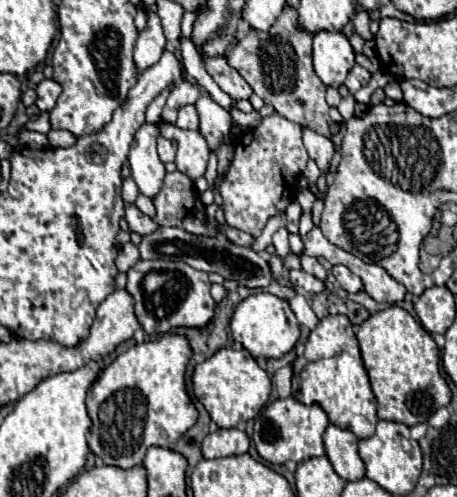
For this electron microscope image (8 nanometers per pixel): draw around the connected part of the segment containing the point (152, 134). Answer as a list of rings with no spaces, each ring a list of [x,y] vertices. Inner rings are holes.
[[[144,124],[130,146],[128,162],[132,170],[132,180],[136,182],[142,196],[154,200],[164,184],[164,164],[156,152],[158,124]]]

